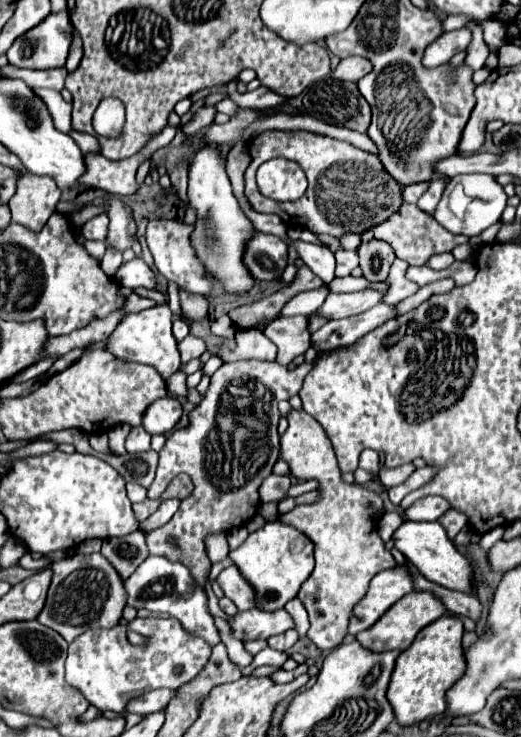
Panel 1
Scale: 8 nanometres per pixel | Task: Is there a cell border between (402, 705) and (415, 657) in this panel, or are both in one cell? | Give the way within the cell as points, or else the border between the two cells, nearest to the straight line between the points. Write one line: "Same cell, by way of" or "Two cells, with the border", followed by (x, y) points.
Same cell, by way of (409, 681)

